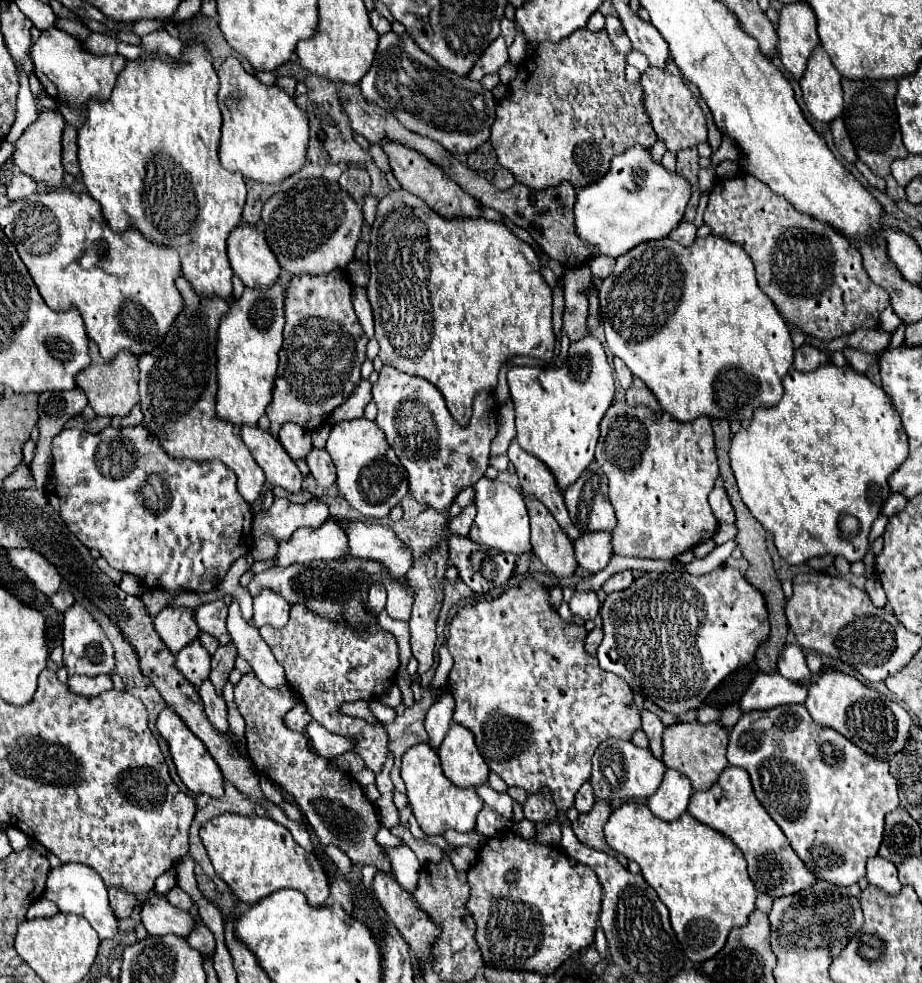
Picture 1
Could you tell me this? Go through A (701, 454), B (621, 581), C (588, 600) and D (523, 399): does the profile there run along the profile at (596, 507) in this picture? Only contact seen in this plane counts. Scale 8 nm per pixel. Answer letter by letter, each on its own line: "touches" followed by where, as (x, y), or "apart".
A: touches (608, 492)
B: apart
C: apart
D: touches (577, 477)

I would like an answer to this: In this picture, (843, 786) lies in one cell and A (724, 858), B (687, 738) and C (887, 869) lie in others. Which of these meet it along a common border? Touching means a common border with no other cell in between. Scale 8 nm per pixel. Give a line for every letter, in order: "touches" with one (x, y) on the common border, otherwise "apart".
A: apart
B: touches (726, 749)
C: touches (866, 863)

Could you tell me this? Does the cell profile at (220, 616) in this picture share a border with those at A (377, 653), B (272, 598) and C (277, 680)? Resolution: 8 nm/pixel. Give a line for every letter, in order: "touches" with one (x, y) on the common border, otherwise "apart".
A: apart
B: apart
C: touches (226, 625)

